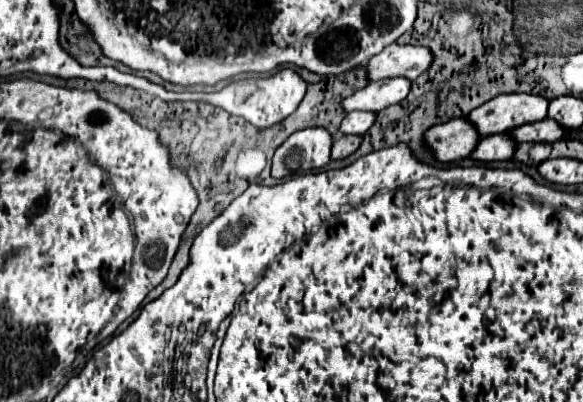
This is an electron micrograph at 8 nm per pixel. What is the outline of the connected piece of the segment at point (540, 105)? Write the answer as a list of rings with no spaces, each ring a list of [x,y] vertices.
[[[502,94],[468,114],[480,136],[510,132],[522,124],[540,122],[548,116],[548,100],[536,94]]]

